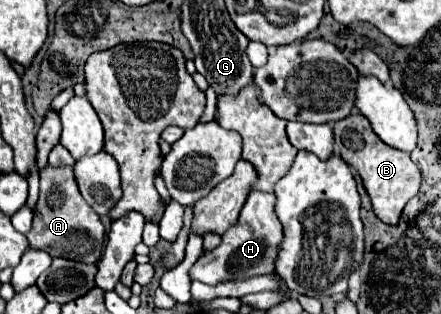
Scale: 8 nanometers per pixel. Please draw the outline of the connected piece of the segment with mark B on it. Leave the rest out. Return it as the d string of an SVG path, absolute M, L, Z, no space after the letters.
M351 114L339 122L333 124L335 134L335 152L343 156L363 178L363 184L371 196L375 214L385 224L397 224L401 210L419 192L419 166L409 158L409 154L395 150L387 146L385 142L379 142L379 136L371 130L371 124L361 114Z

